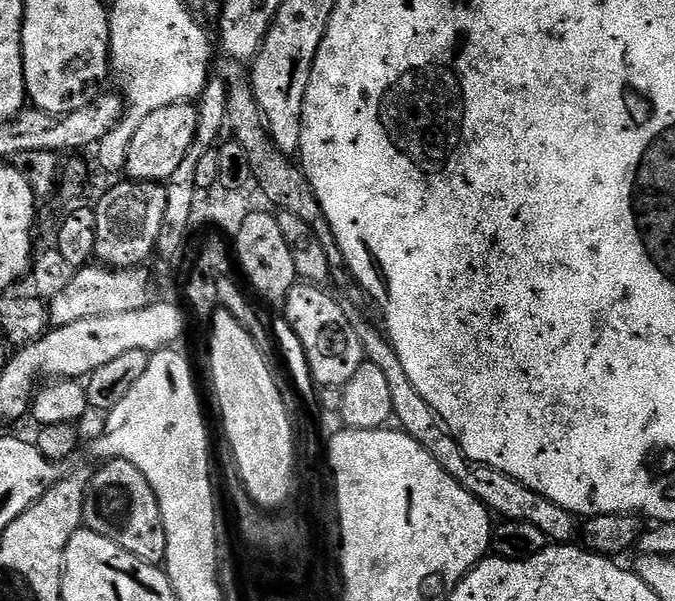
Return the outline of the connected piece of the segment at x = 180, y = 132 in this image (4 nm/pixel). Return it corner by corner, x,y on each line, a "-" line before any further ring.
188,102
154,110
140,123
138,130
134,130
134,138
130,138
127,175
133,180
167,182
196,140
196,114
197,109

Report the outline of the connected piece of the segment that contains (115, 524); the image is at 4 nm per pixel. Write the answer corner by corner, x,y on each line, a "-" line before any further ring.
112,458
101,464
104,465
97,470
96,476
94,472
90,480
92,493
90,503
84,510
87,531
110,538
122,546
122,550
142,558
142,562
163,565
166,558
166,530
162,526
158,498
154,490
150,490
150,482
146,482
142,470
128,460

